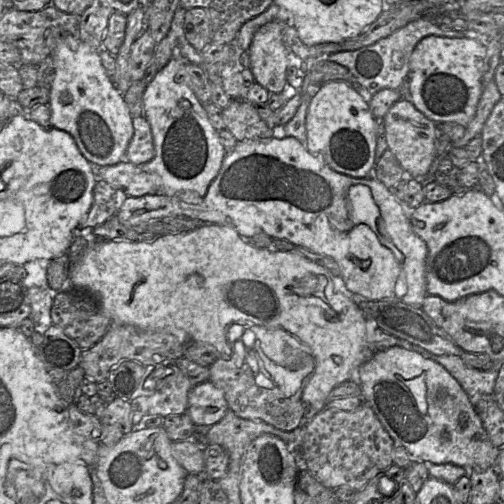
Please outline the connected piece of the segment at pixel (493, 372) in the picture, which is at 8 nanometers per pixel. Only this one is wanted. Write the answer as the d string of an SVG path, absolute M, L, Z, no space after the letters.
M399 338L397 339L398 346L409 351L417 352L424 358L433 360L443 366L461 385L470 398L482 395L493 395L498 376L498 367L497 369L491 369L489 371L478 370L468 366L460 356L435 355L417 345L413 345Z

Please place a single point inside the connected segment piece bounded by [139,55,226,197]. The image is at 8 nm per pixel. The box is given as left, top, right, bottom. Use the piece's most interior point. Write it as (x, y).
(189, 154)

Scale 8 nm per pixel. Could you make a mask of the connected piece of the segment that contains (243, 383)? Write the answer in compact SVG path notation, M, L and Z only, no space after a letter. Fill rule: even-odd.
M259 325L246 328L243 336L233 342L230 359L217 359L209 366L210 378L225 395L229 409L237 416L260 420L283 431L293 431L305 413L302 394L314 363L308 349L286 328Z

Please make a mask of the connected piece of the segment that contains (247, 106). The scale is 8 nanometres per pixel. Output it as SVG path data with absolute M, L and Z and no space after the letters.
M233 99L223 109L226 128L238 141L266 140L274 136L271 128L246 99Z

